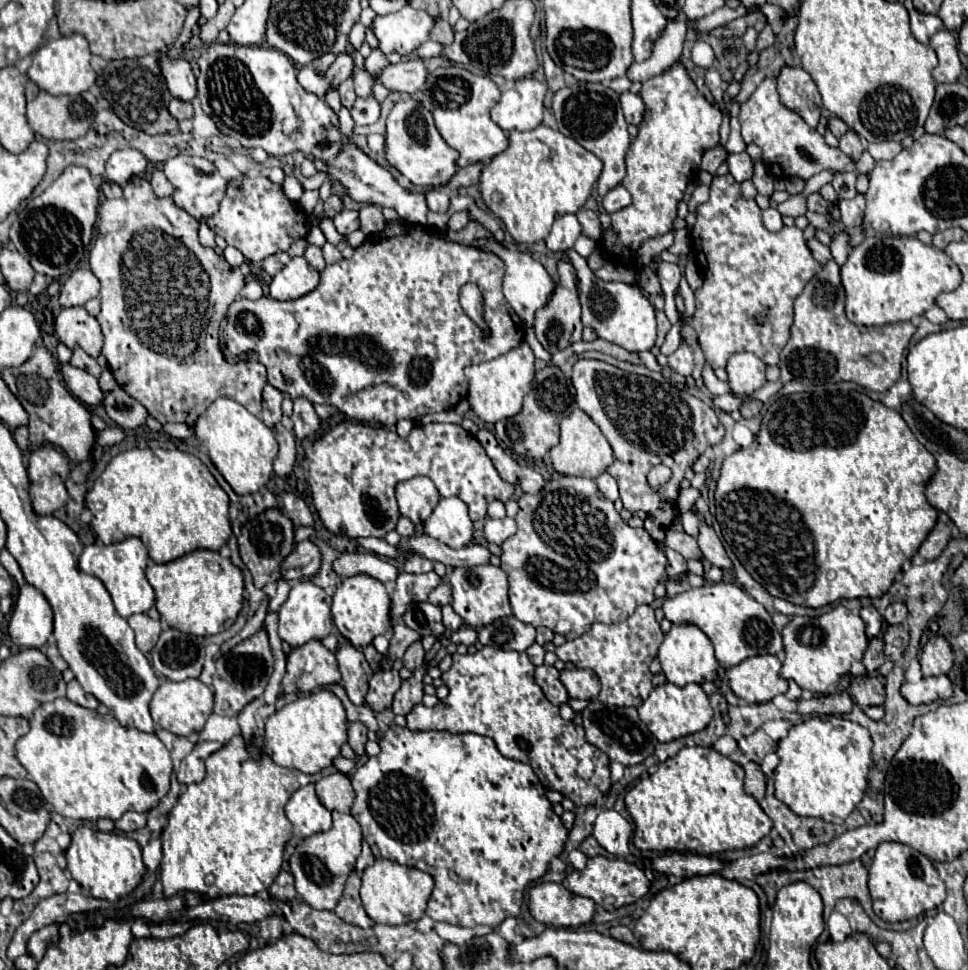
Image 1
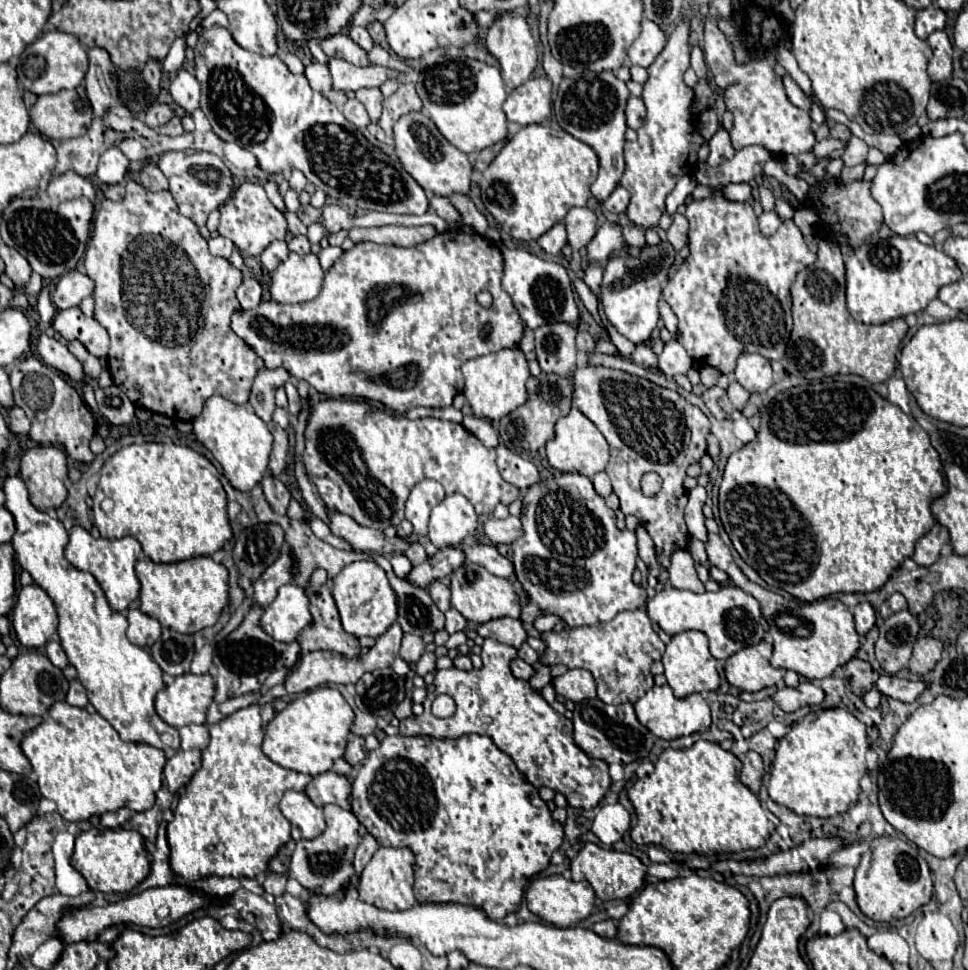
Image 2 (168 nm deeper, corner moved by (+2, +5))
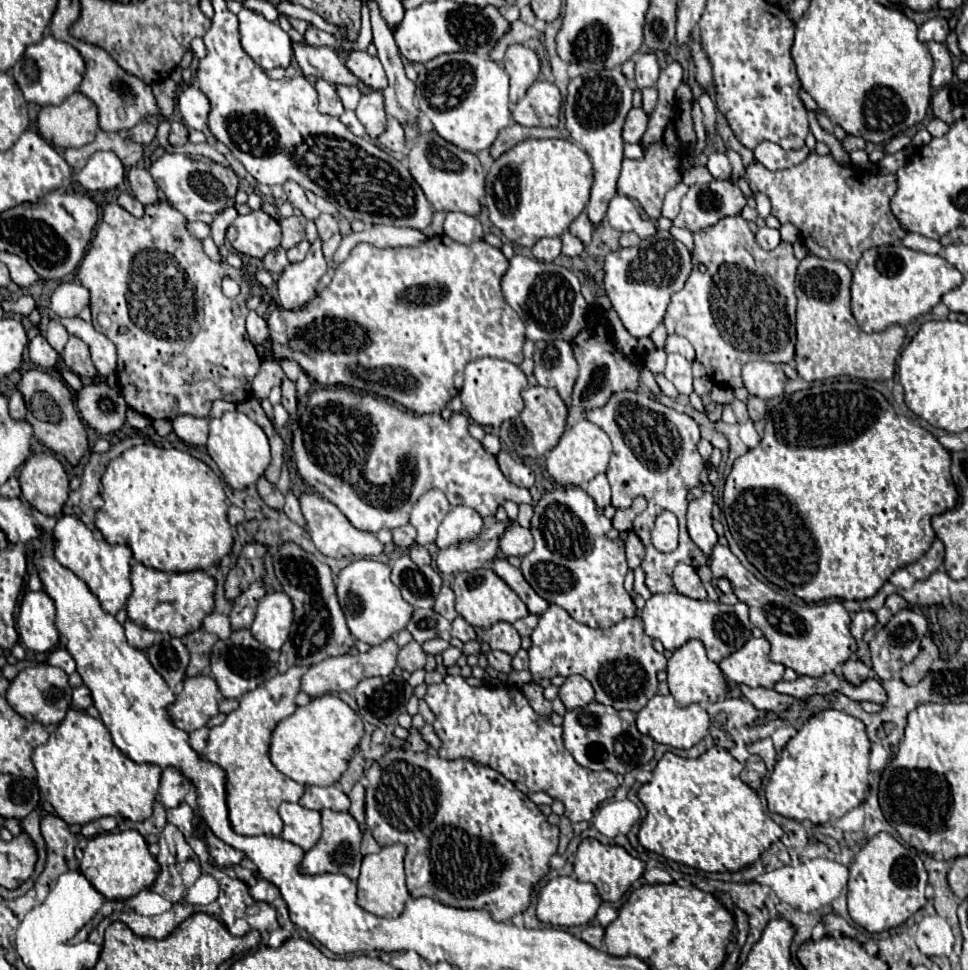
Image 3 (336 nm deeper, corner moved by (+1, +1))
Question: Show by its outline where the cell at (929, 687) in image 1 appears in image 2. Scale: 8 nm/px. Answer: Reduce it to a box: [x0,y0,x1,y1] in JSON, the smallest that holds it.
[875,674,929,702]

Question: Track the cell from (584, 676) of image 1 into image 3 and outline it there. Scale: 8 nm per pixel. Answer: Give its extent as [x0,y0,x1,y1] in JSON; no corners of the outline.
[558,674,594,710]

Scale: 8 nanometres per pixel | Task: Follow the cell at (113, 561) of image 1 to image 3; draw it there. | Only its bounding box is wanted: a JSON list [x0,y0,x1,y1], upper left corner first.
[52,514,132,614]

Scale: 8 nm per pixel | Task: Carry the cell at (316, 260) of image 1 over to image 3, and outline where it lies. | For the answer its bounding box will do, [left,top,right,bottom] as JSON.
[288,240,310,262]

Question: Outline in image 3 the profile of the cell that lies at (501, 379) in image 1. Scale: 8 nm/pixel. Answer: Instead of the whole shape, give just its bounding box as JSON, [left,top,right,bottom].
[460,358,528,428]

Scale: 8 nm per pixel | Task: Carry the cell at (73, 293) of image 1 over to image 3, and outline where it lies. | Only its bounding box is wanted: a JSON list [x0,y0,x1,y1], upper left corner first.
[50,282,90,318]

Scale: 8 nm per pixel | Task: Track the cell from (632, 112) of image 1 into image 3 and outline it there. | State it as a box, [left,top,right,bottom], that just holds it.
[622,108,648,144]

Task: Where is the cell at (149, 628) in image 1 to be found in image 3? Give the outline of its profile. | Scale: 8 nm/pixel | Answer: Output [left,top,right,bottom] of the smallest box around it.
[124,620,157,650]

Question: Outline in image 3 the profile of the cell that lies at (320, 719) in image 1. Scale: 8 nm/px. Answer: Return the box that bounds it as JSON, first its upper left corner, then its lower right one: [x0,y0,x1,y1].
[270,694,364,786]

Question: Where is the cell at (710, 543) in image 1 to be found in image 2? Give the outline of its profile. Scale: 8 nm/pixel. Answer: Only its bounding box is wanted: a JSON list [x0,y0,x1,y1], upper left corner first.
[705,534,861,680]

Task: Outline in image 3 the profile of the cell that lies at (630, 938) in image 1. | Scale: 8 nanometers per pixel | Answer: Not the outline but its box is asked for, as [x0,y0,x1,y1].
[580,926,604,950]

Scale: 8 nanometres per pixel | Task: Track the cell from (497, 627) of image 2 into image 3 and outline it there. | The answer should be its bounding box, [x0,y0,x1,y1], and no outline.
[482,622,520,656]

